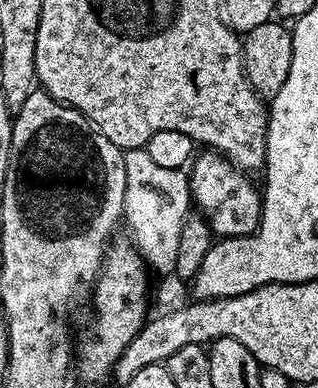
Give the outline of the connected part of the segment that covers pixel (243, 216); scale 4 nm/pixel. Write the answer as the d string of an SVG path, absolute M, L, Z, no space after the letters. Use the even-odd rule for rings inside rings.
M201 153L192 159L191 169L188 171L192 205L200 211L218 239L244 238L254 233L261 224L263 201L258 183L256 186L249 179L252 177L246 171L234 166L224 154Z

